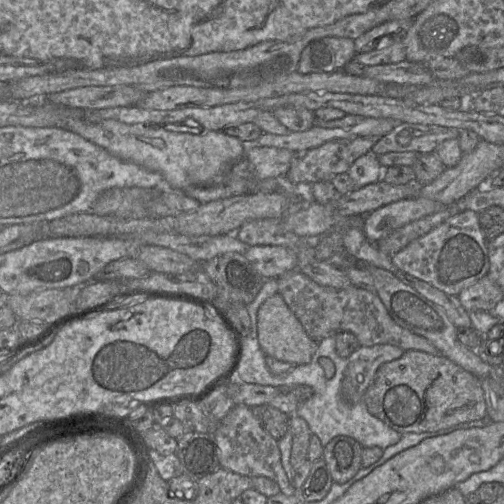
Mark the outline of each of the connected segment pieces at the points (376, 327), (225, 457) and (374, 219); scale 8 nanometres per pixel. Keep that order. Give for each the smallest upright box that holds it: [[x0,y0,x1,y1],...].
[[277,269,439,354],[214,405,296,495],[363,196,448,243]]

